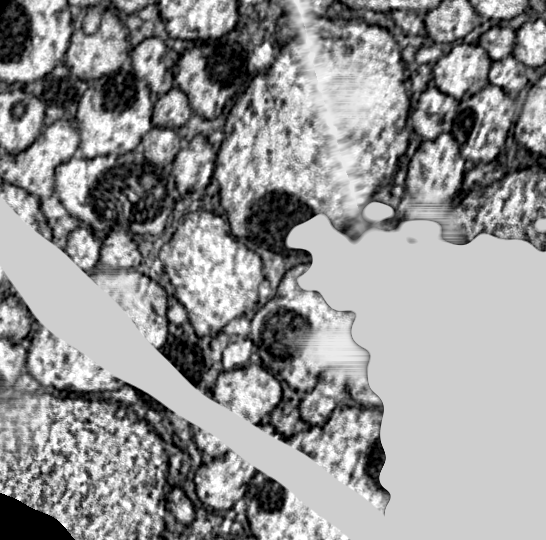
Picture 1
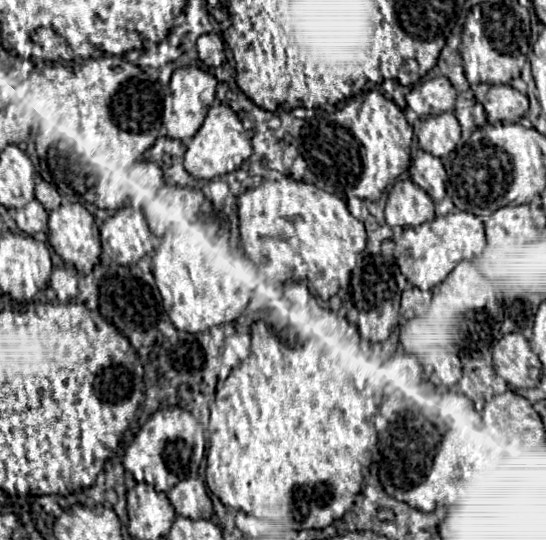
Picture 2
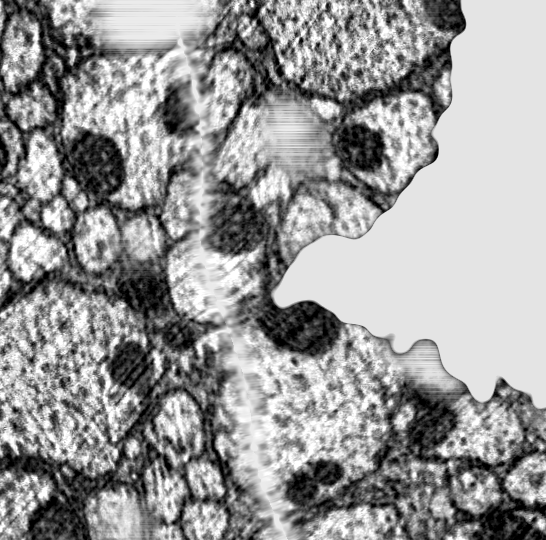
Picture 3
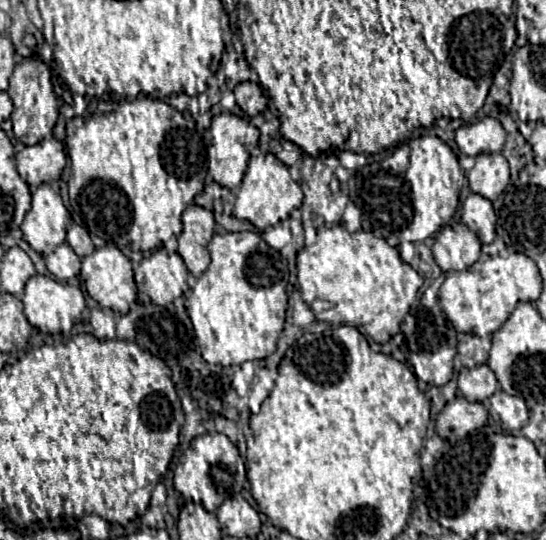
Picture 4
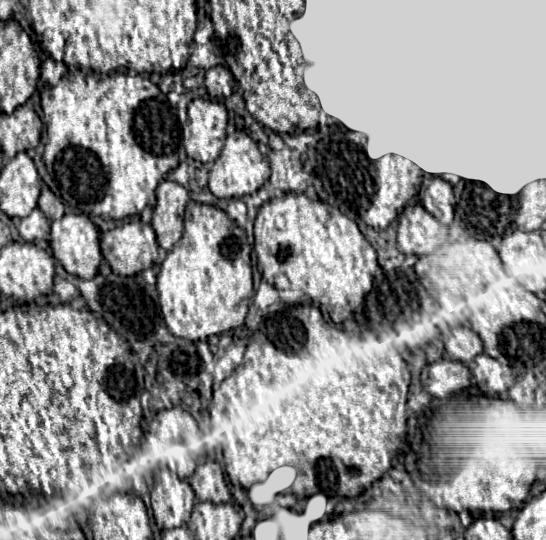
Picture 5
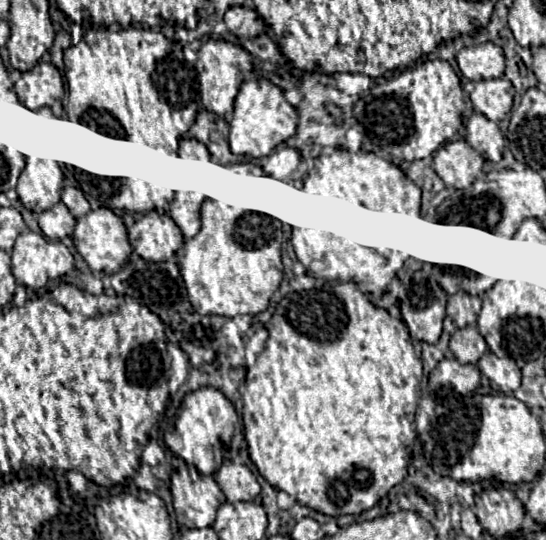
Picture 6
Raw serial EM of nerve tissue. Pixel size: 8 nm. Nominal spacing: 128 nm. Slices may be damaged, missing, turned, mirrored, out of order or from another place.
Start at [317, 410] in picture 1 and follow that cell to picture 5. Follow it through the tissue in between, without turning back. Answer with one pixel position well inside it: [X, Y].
[173, 198]

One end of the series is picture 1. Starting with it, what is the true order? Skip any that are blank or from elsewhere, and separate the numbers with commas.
1, 3, 6, 4, 2, 5

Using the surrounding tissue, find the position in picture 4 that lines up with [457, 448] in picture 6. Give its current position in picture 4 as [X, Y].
[462, 490]

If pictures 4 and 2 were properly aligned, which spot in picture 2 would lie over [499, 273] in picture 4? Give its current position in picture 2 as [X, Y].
[446, 228]

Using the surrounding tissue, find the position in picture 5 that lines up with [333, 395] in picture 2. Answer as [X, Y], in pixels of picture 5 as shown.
[352, 385]

